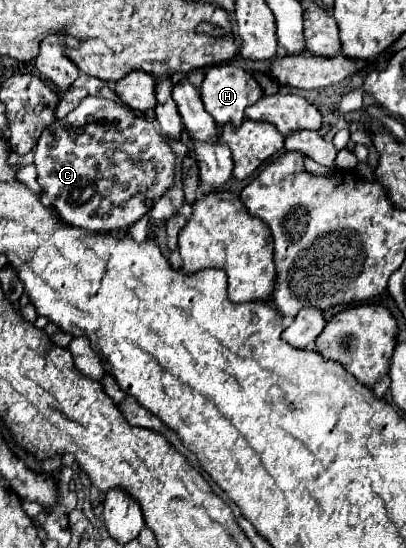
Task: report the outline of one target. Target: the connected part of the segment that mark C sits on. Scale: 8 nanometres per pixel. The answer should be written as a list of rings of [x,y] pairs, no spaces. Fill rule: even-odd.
[[[85,97],[77,109],[65,119],[57,119],[49,125],[35,147],[37,181],[45,191],[49,203],[59,211],[59,217],[75,227],[87,231],[107,231],[115,233],[119,227],[127,227],[143,217],[155,201],[173,183],[173,163],[175,155],[167,145],[167,139],[157,131],[157,127],[145,117],[137,115],[129,107],[121,107],[115,101]]]

